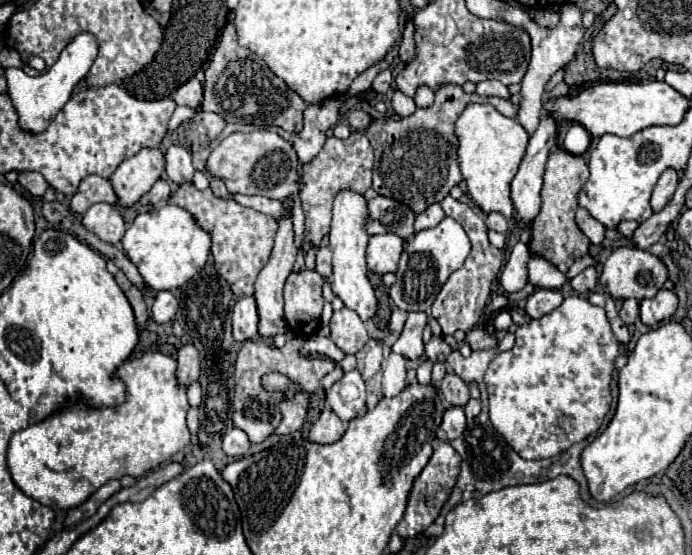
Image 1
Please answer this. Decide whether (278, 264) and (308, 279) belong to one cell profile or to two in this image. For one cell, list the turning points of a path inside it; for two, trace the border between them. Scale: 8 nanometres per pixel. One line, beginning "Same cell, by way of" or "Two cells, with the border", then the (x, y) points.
Two cells, with the border (288, 329), (288, 324), (285, 320), (284, 315), (283, 288), (285, 280), (287, 280), (288, 278), (288, 275), (295, 270)

